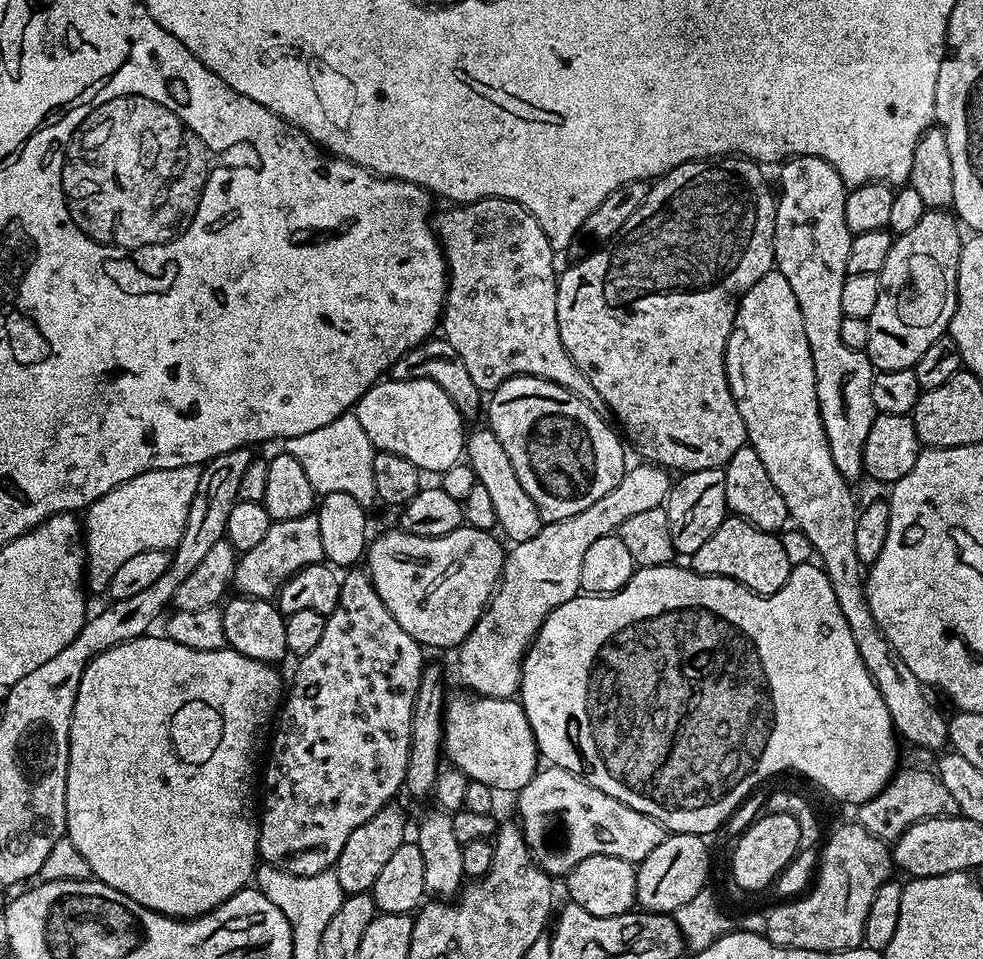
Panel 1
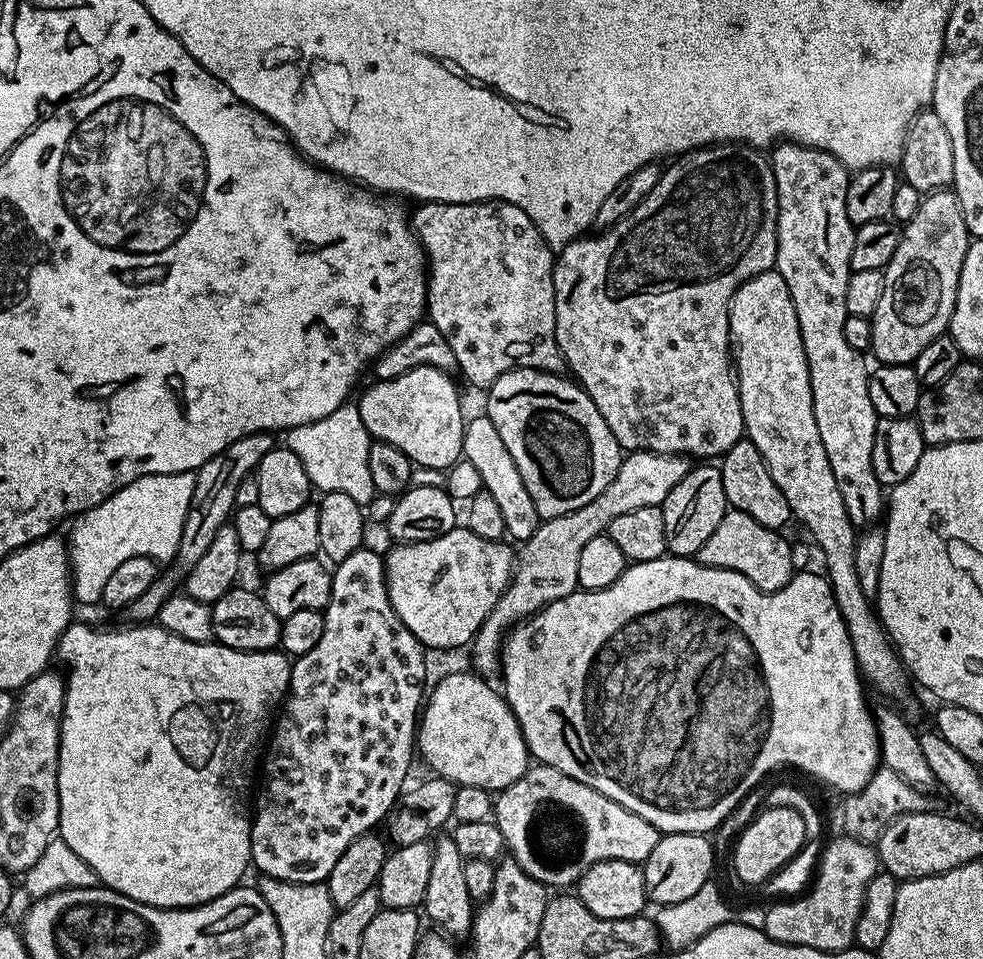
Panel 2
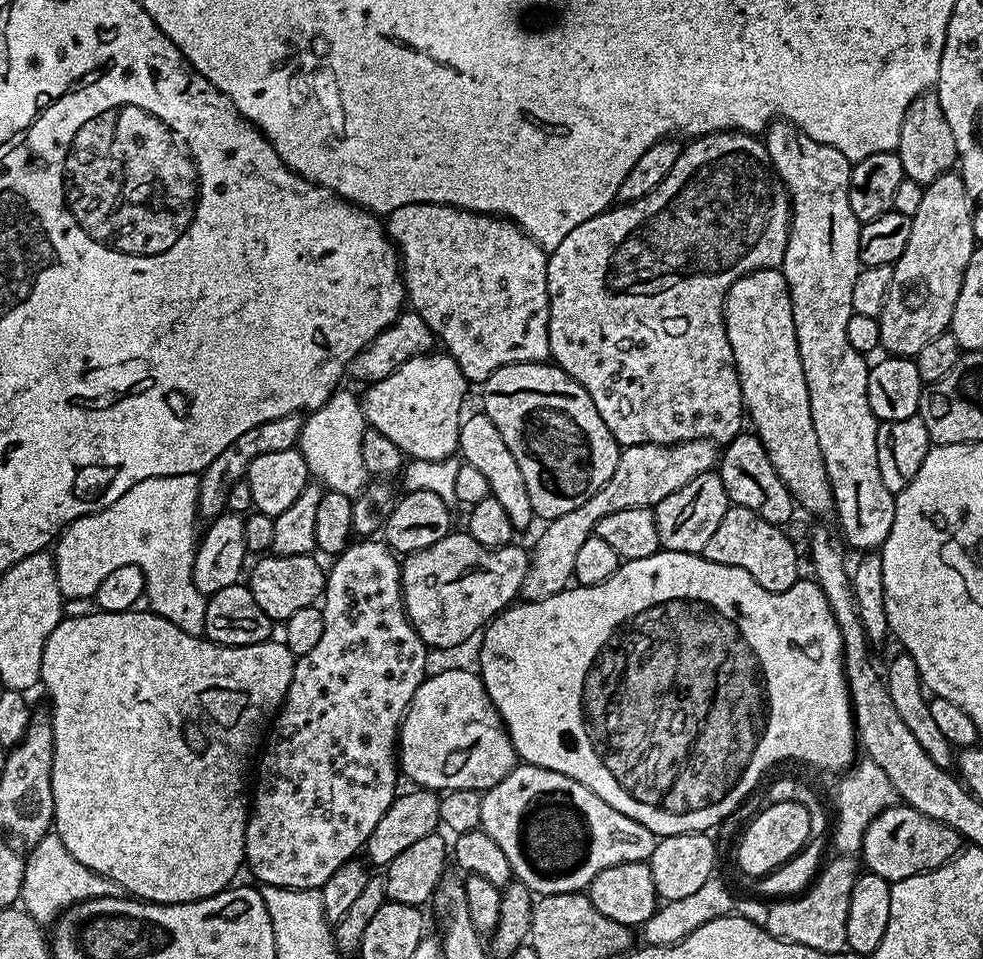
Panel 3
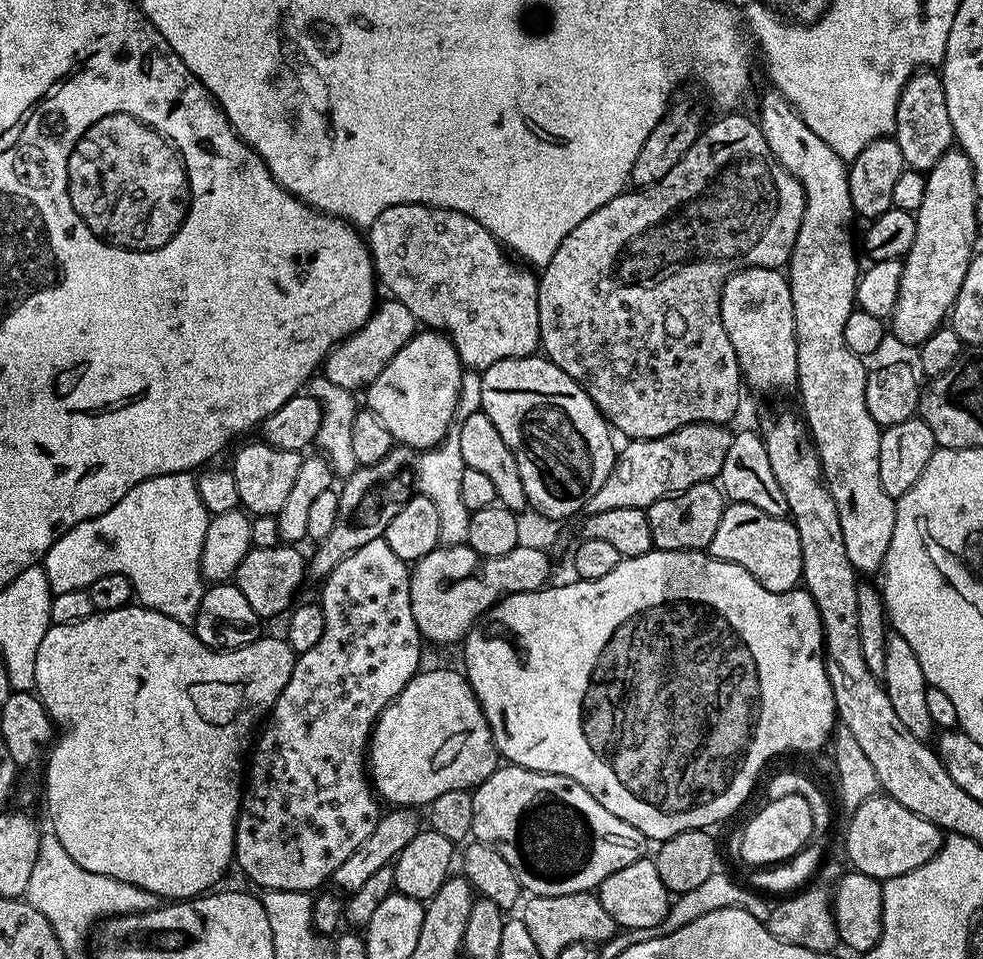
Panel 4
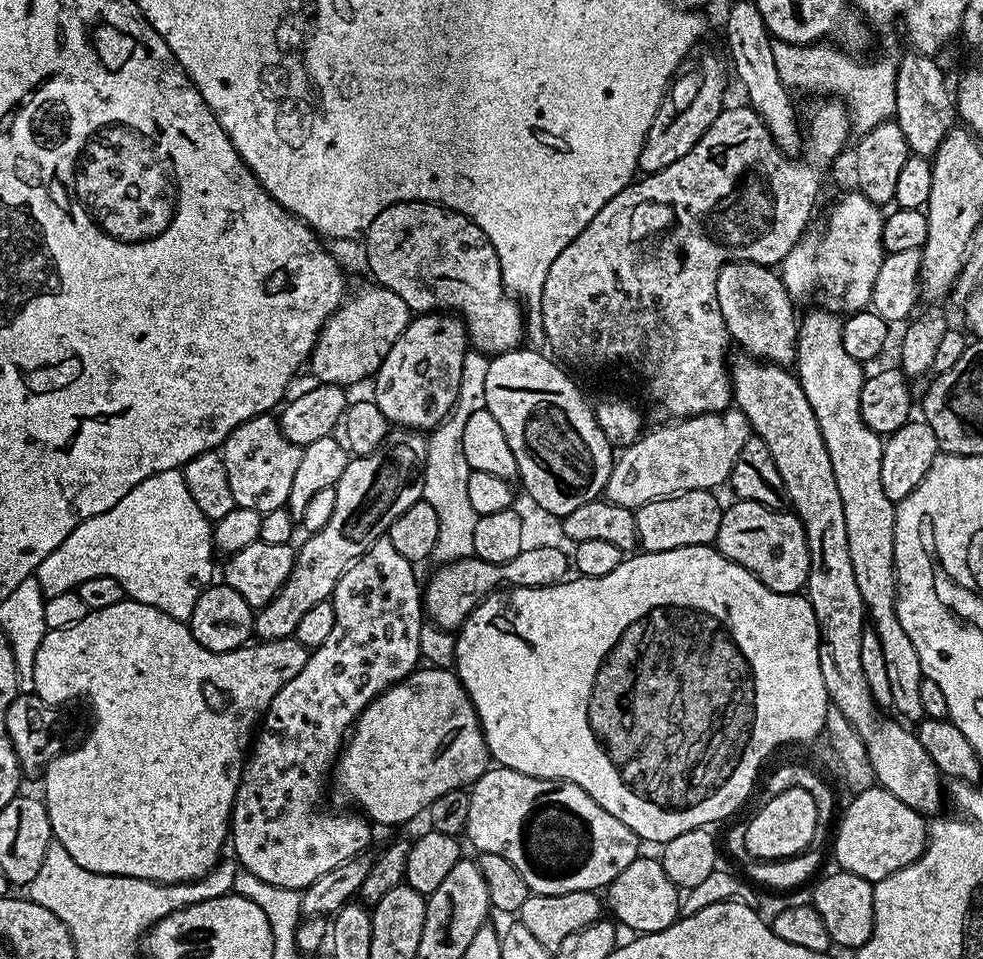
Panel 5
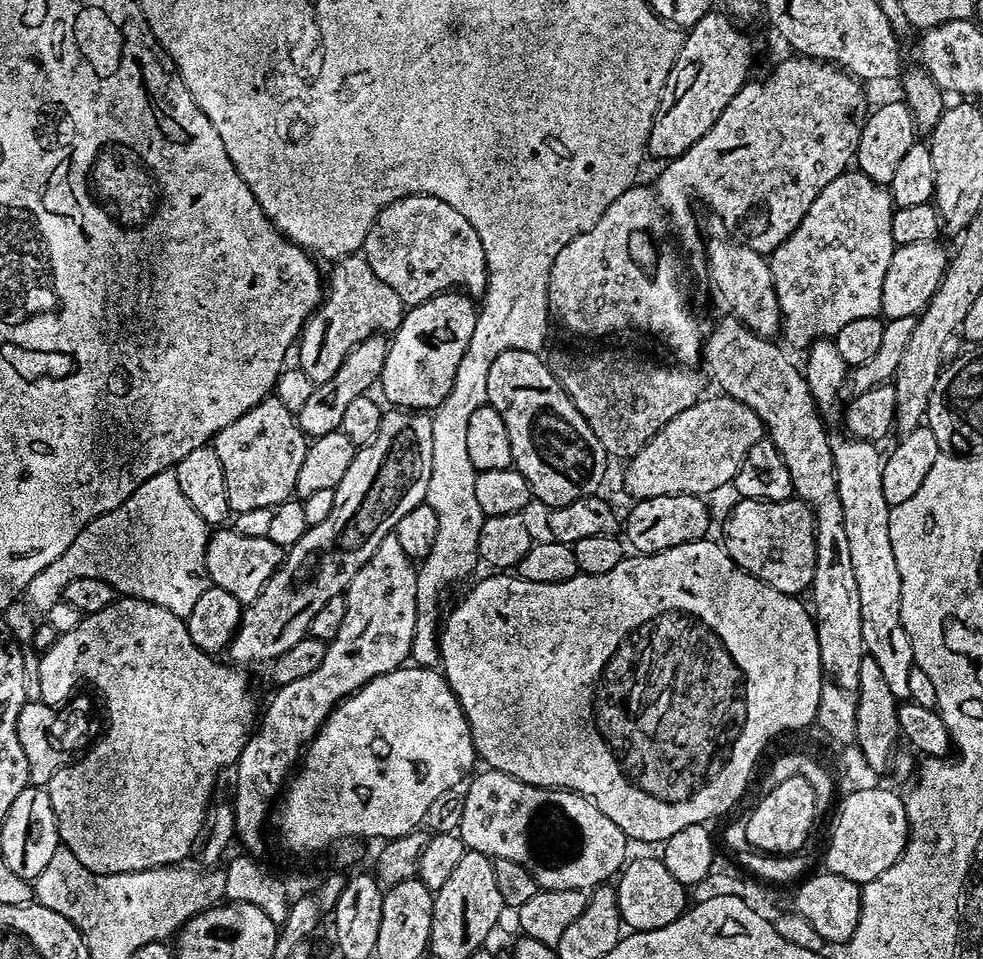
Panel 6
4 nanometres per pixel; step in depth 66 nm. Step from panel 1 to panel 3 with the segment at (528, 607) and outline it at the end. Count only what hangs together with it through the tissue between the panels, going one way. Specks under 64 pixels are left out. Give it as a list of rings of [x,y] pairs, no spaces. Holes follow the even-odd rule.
[[[691,440],[682,444],[643,444],[630,446],[620,453],[620,461],[616,473],[578,510],[570,510],[570,514],[562,514],[558,518],[547,521],[543,525],[544,533],[536,540],[536,545],[530,548],[528,573],[524,579],[523,595],[529,601],[542,600],[563,592],[574,580],[574,562],[578,549],[586,538],[594,535],[596,524],[602,522],[614,510],[627,508],[652,508],[662,502],[674,490],[682,490],[686,482],[698,478],[698,474],[711,472],[718,464],[718,448],[711,442]]]

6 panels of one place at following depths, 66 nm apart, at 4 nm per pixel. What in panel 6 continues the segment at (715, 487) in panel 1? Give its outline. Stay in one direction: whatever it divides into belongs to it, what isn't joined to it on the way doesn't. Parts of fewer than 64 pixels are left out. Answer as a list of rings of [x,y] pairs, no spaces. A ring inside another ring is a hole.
[[[670,494],[636,500],[628,512],[628,520],[626,516],[622,524],[623,535],[628,535],[627,547],[633,553],[652,556],[674,546],[705,539],[709,535],[708,527],[711,526],[712,520],[708,517],[708,508],[704,504],[707,503],[701,497],[690,494]]]

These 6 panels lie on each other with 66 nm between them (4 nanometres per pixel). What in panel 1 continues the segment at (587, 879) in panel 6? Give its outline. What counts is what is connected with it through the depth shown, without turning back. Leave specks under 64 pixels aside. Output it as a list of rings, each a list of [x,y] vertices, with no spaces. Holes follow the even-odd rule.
[[[544,766],[515,797],[520,811],[518,823],[534,862],[553,878],[564,878],[582,858],[594,854],[610,854],[639,862],[663,842],[666,829],[654,818],[602,794],[590,782],[570,770]]]

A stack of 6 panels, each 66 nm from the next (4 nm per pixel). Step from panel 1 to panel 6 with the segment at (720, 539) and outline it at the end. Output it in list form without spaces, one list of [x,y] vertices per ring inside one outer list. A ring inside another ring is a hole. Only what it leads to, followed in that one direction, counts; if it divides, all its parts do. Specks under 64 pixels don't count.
[[[799,498],[770,502],[769,500],[735,501],[732,513],[724,524],[724,540],[722,547],[743,572],[749,572],[766,586],[778,590],[787,596],[799,597],[812,587],[814,566],[816,565],[816,520],[812,517],[812,509]]]

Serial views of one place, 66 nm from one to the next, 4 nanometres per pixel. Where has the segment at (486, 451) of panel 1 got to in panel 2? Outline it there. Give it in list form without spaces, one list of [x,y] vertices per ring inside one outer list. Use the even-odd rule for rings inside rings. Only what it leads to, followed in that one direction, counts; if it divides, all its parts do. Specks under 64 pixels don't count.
[[[480,414],[467,421],[462,438],[462,456],[469,460],[482,477],[483,491],[494,497],[498,502],[498,511],[506,521],[505,533],[513,541],[523,542],[539,530],[542,523],[538,510],[534,506],[534,498],[526,491],[526,482],[522,482],[522,474],[518,474],[518,466],[514,466],[514,458],[510,458],[510,450],[506,450],[506,442],[502,442],[498,434],[498,426],[486,414]]]

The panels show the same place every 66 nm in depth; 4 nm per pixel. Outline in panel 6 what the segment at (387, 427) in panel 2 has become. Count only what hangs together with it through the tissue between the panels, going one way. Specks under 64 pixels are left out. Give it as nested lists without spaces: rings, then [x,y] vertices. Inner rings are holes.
[[[443,292],[437,296],[431,296],[424,304],[418,304],[407,309],[407,316],[400,324],[400,327],[390,336],[390,351],[386,354],[386,362],[384,363],[384,370],[382,373],[382,385],[384,384],[385,401],[393,400],[391,403],[397,408],[406,408],[409,410],[434,410],[446,398],[446,394],[450,390],[450,386],[454,386],[454,374],[458,362],[462,362],[462,354],[466,350],[466,346],[470,346],[470,338],[472,337],[472,328],[476,324],[476,313],[478,311],[478,304],[473,297],[467,294],[449,294]]]

